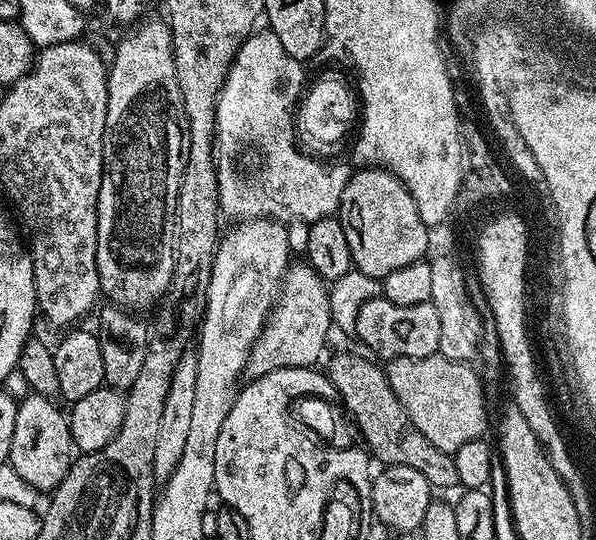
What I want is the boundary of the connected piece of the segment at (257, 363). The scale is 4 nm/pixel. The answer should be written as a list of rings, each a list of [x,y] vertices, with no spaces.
[[[306,261],[291,262],[278,284],[274,308],[266,316],[266,324],[252,345],[244,372],[247,380],[264,377],[276,369],[314,367],[326,347],[326,338],[332,332],[327,284]]]

